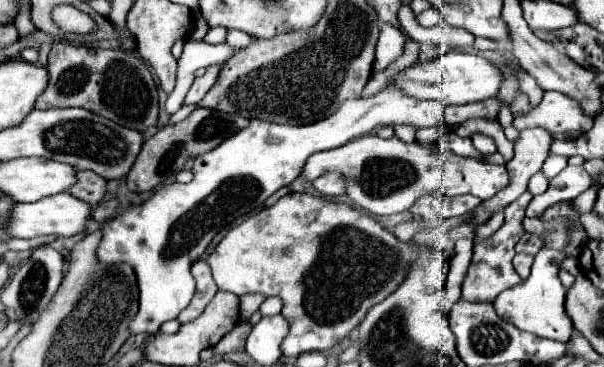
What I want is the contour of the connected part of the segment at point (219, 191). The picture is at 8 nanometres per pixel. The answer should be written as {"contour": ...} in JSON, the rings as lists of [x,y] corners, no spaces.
{"contour":[[[385,87],[377,95],[369,99],[353,99],[345,101],[331,117],[321,119],[311,125],[277,125],[277,123],[267,123],[253,119],[249,127],[243,131],[235,133],[231,139],[225,139],[219,147],[209,151],[207,155],[199,155],[193,161],[193,181],[187,185],[181,183],[171,183],[155,191],[145,203],[141,205],[131,205],[111,217],[107,223],[101,225],[103,239],[97,247],[97,259],[105,267],[127,263],[135,271],[137,285],[139,285],[139,311],[135,319],[129,323],[129,333],[131,335],[155,335],[159,333],[159,327],[175,319],[193,299],[195,293],[195,279],[191,275],[191,263],[199,261],[201,255],[205,253],[207,245],[211,239],[217,235],[221,229],[221,223],[231,223],[233,215],[245,215],[257,207],[263,205],[263,201],[273,195],[277,189],[287,187],[297,175],[301,173],[305,161],[309,155],[325,149],[335,149],[345,145],[351,139],[357,139],[369,131],[373,131],[377,125],[415,125],[415,127],[431,127],[431,125],[441,125],[443,123],[443,105],[439,101],[419,101],[413,97],[403,95],[395,87]]]}

